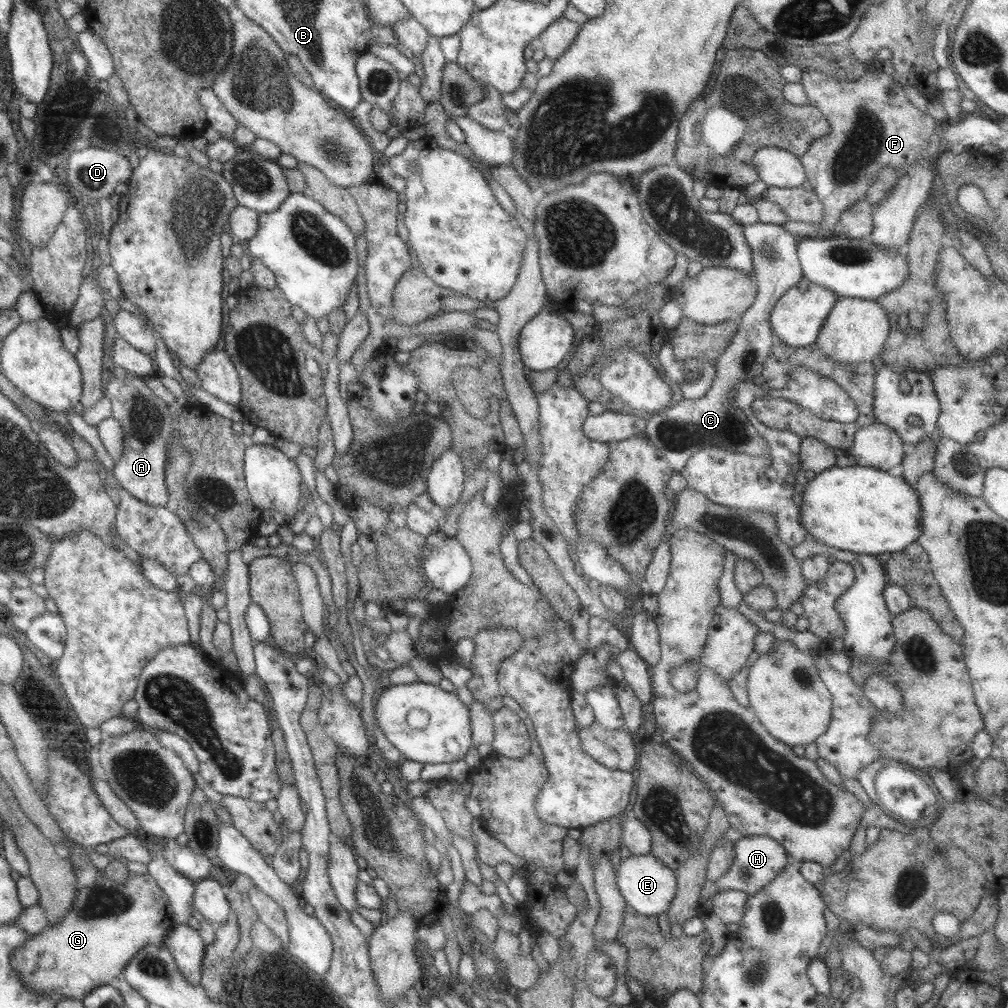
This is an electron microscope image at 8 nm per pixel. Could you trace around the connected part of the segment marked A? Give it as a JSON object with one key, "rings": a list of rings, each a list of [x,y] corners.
{"rings":[[[129,376],[111,379],[105,384],[104,397],[109,400],[111,417],[119,421],[123,432],[123,451],[111,472],[119,486],[133,498],[149,506],[163,506],[168,492],[165,485],[166,442],[172,433],[170,406],[144,384],[144,378]]]}

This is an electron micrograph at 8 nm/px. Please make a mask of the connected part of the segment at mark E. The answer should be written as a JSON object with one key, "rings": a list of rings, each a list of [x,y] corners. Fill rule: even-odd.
{"rings":[[[650,853],[647,855],[630,855],[619,864],[616,886],[626,906],[643,916],[657,916],[665,911],[676,894],[676,877],[674,871],[664,866]]]}

